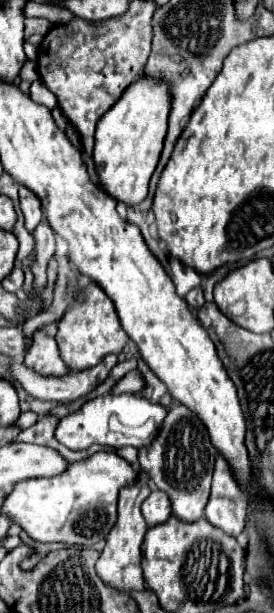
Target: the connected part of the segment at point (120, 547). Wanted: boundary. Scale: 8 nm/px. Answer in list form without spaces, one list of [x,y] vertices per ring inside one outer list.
[[[144,474],[138,478],[138,482],[134,486],[120,490],[118,522],[106,536],[106,546],[96,562],[96,572],[98,572],[100,580],[104,580],[104,584],[110,584],[110,588],[114,588],[118,592],[136,592],[136,590],[140,592],[146,588],[144,578],[142,578],[142,568],[140,568],[140,558],[142,558],[140,546],[142,546],[148,526],[140,514],[140,504],[146,500],[148,494],[150,494],[150,486],[148,486],[148,476],[144,476]]]

